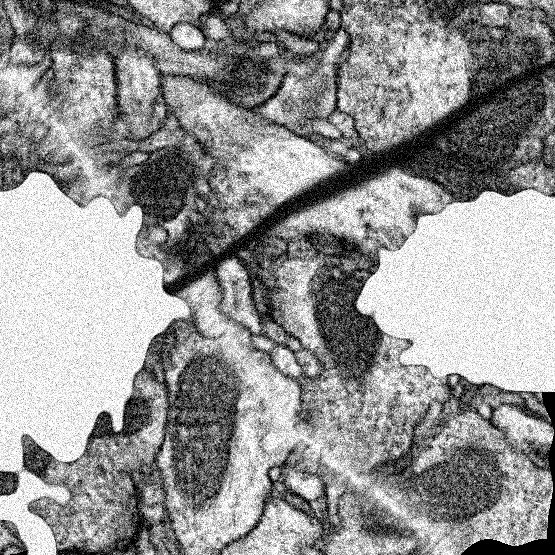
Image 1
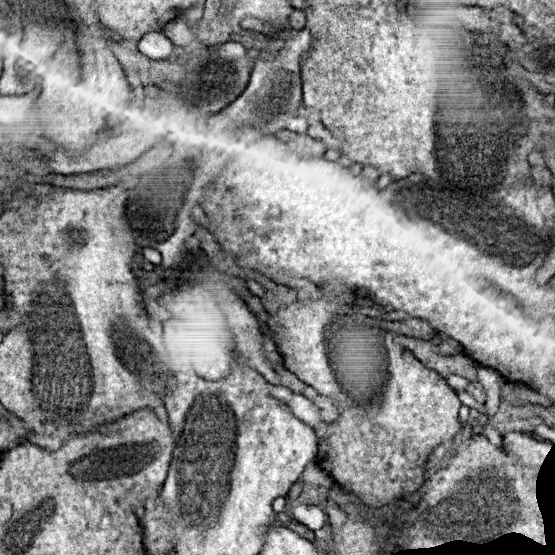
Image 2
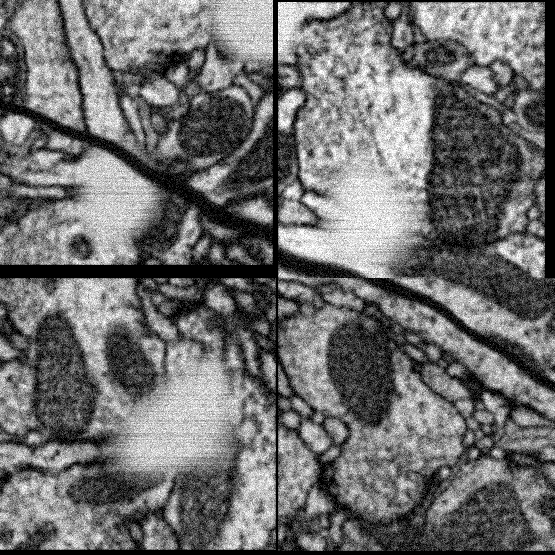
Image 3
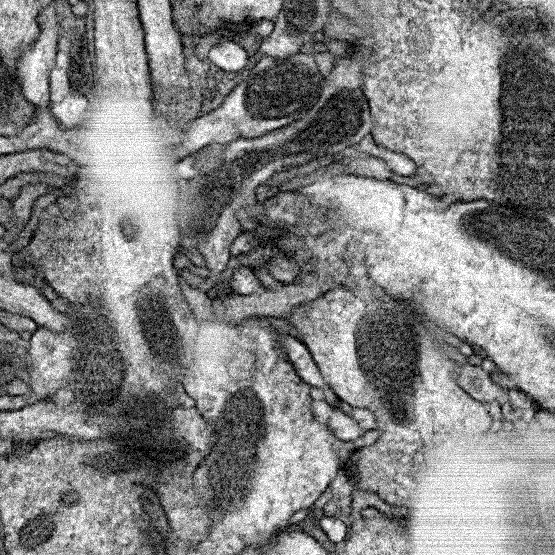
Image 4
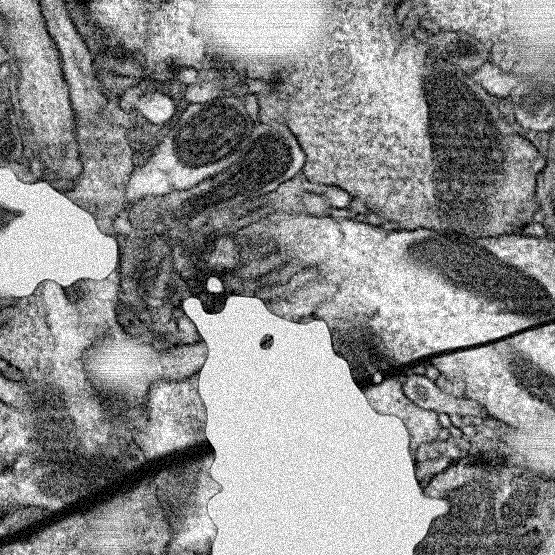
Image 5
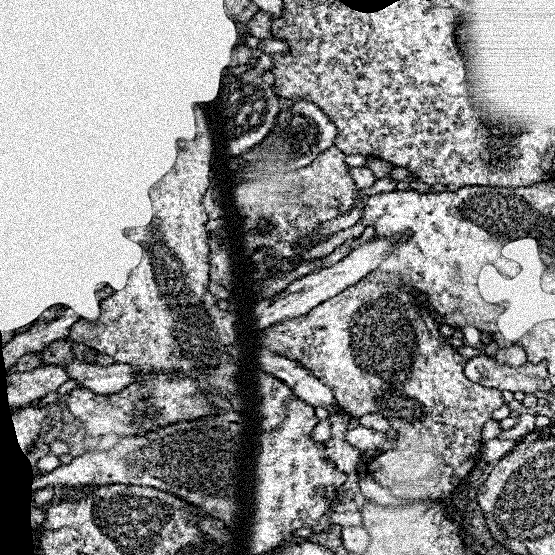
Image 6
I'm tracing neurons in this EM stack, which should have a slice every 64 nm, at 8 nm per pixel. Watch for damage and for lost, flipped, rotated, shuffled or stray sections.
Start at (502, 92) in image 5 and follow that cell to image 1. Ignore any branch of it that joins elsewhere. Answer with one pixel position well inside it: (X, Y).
(493, 15)

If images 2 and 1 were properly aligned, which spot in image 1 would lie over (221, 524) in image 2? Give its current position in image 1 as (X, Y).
(218, 494)

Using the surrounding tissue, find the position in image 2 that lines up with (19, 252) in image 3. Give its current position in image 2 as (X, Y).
(20, 236)

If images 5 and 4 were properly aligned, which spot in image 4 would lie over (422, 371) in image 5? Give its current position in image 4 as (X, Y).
(479, 362)

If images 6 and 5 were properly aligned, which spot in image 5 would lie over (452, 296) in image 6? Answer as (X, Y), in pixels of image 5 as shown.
(408, 338)

